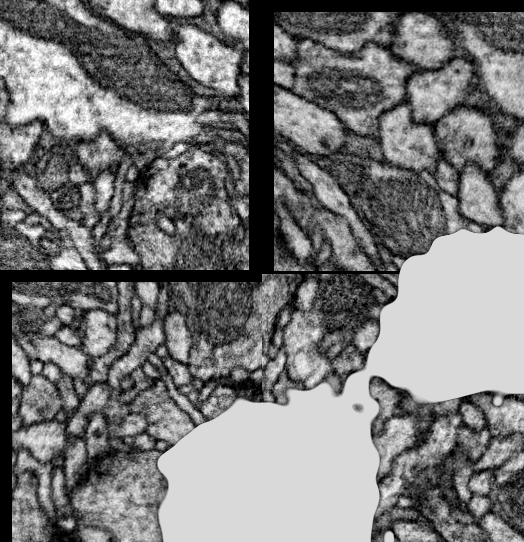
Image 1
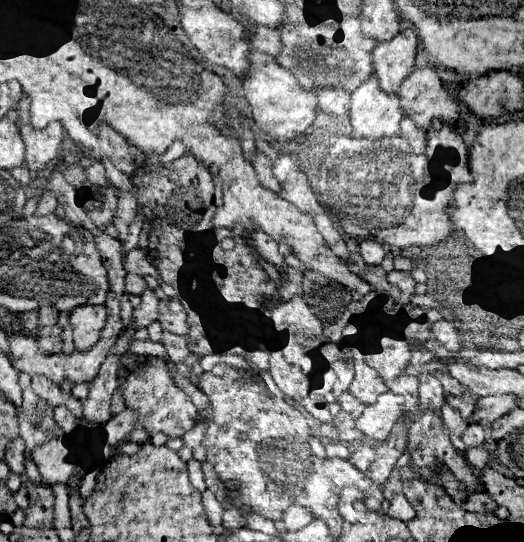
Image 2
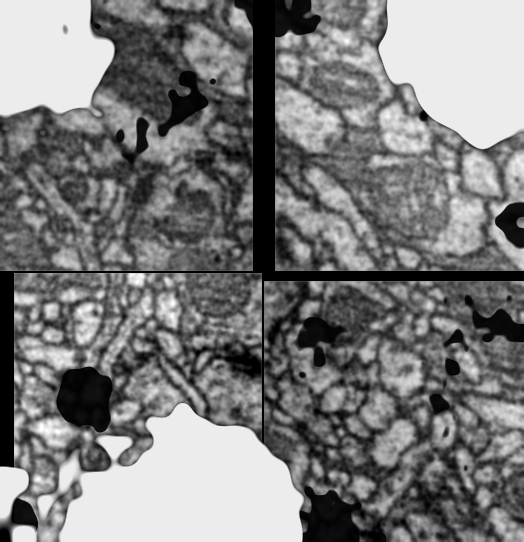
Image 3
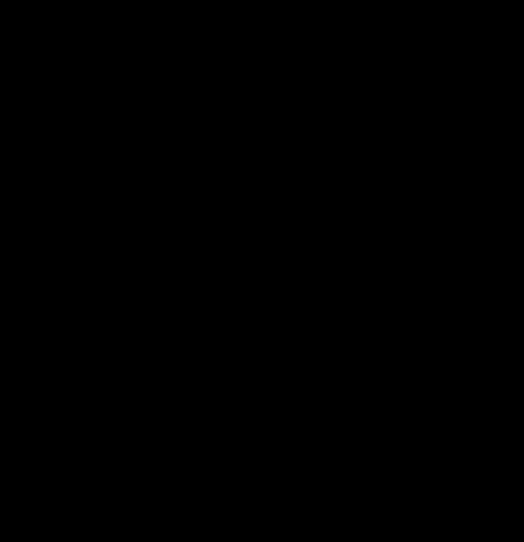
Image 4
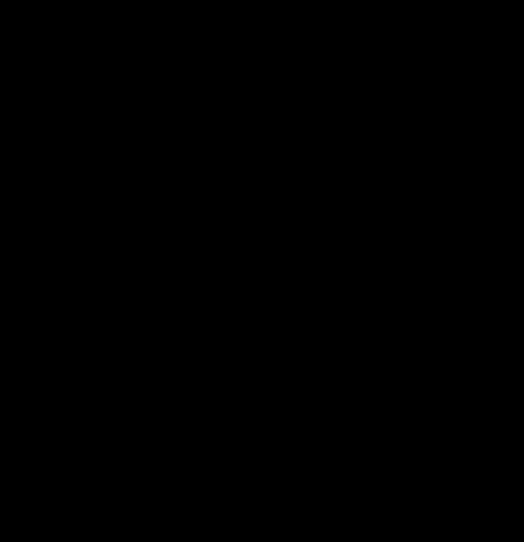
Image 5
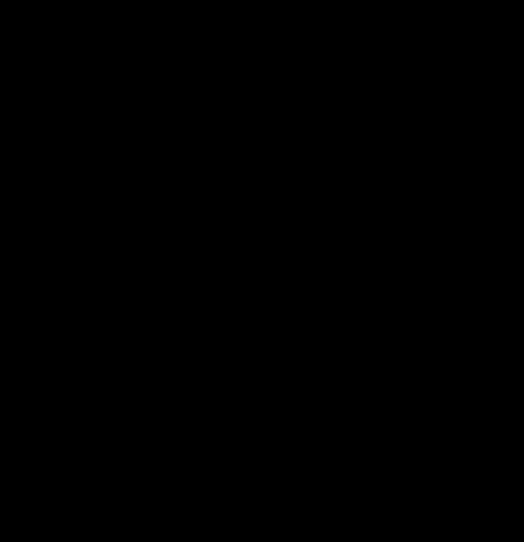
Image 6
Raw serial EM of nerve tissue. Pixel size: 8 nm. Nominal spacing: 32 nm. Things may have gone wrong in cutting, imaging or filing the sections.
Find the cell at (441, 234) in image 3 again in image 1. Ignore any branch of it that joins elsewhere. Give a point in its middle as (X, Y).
(414, 221)

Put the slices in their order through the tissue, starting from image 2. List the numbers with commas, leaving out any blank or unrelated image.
2, 3, 1

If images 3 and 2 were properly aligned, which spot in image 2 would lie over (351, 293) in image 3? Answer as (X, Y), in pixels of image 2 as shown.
(327, 278)

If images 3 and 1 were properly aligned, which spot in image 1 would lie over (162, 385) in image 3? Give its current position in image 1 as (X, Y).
(168, 408)

